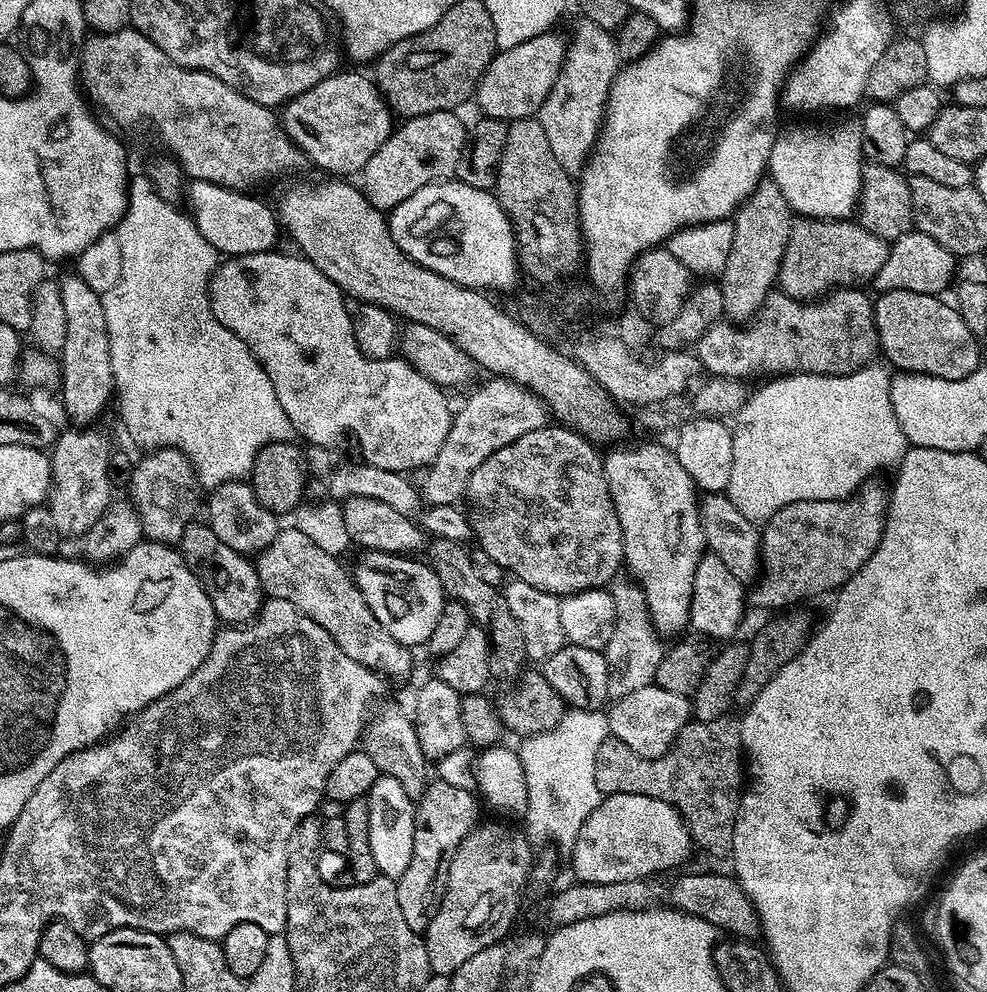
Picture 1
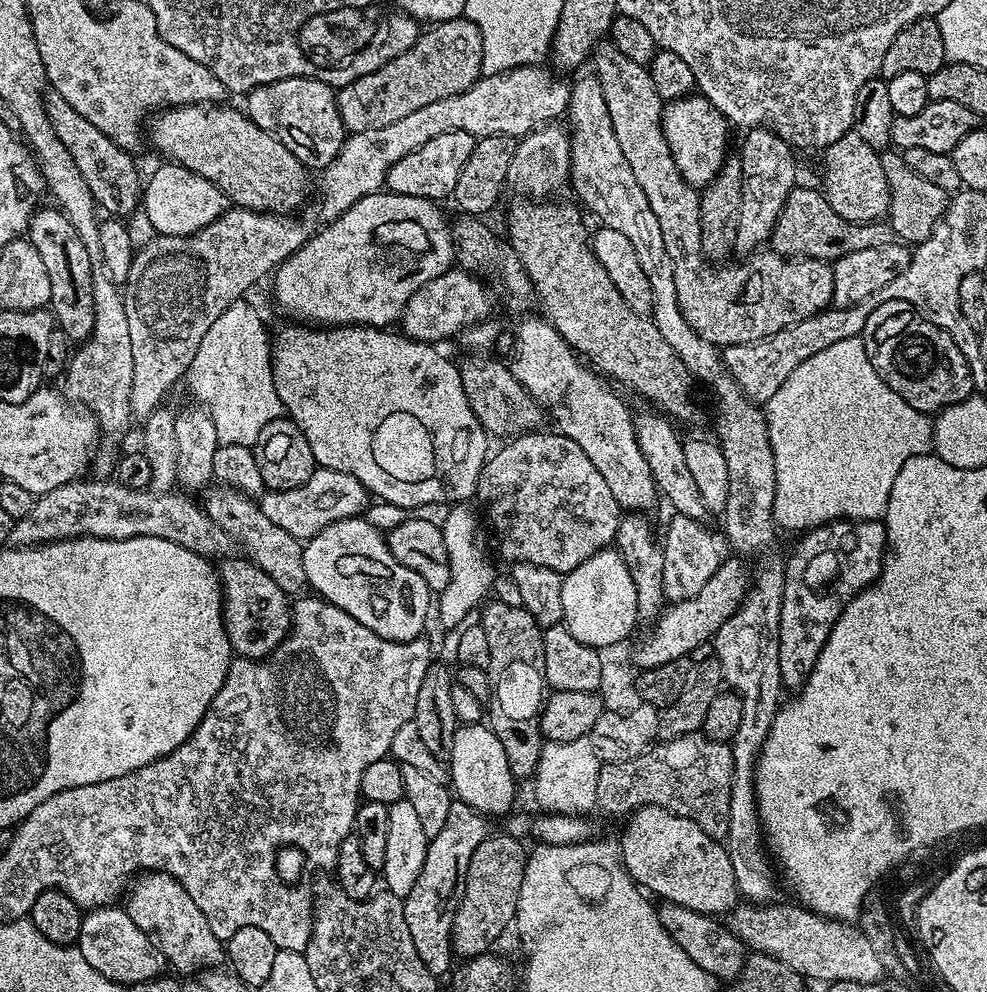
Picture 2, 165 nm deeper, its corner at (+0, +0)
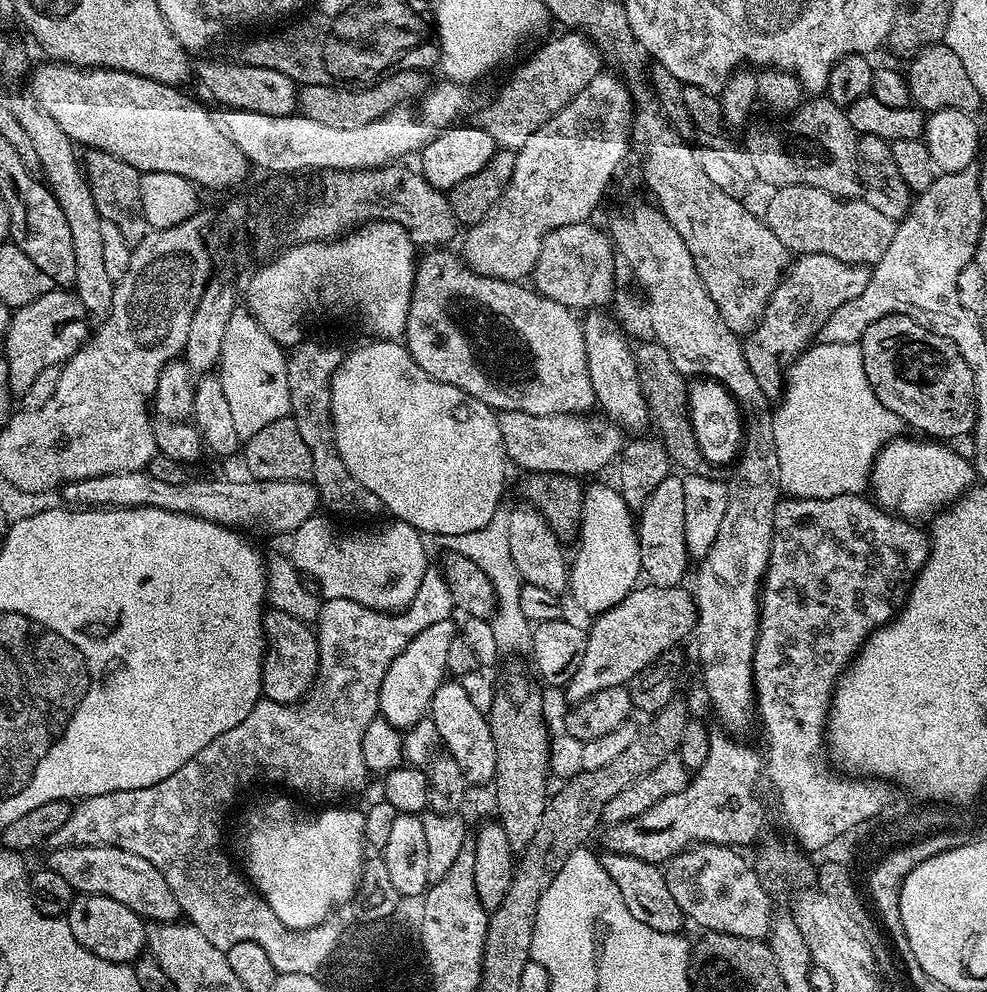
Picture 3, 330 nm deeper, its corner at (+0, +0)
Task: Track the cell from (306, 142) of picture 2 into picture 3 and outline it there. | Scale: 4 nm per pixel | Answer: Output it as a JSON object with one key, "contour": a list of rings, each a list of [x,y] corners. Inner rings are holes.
{"contour":[[[204,60],[200,65],[195,65],[194,76],[200,79],[200,84],[217,100],[224,104],[225,109],[237,108],[250,110],[258,114],[270,116],[290,116],[298,108],[298,85],[286,74],[278,70],[270,70],[262,66],[245,64],[227,64],[224,60]]]}

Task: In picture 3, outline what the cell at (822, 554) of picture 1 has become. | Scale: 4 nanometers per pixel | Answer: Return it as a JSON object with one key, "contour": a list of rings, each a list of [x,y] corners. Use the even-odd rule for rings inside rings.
{"contour":[[[655,586],[633,588],[618,606],[599,613],[587,629],[586,654],[582,666],[563,689],[562,695],[569,705],[582,702],[600,690],[619,684],[627,685],[639,672],[646,670],[661,656],[671,653],[672,647],[691,633],[696,626],[696,601],[687,587],[658,588]]]}

